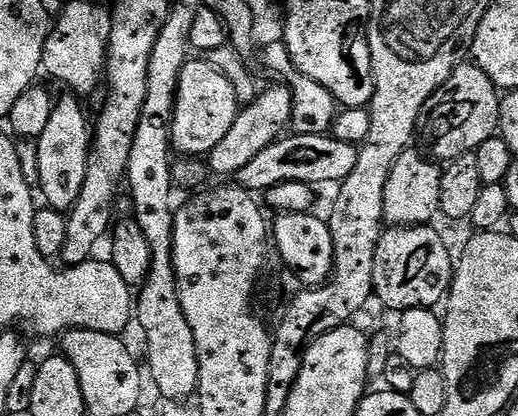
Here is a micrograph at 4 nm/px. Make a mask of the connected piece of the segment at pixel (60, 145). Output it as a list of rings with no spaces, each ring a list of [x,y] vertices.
[[[72,92],[54,101],[47,128],[35,139],[39,156],[39,194],[46,198],[48,209],[68,212],[72,210],[83,188],[83,176],[87,172],[89,144],[91,141],[91,118],[85,115],[82,99]]]

